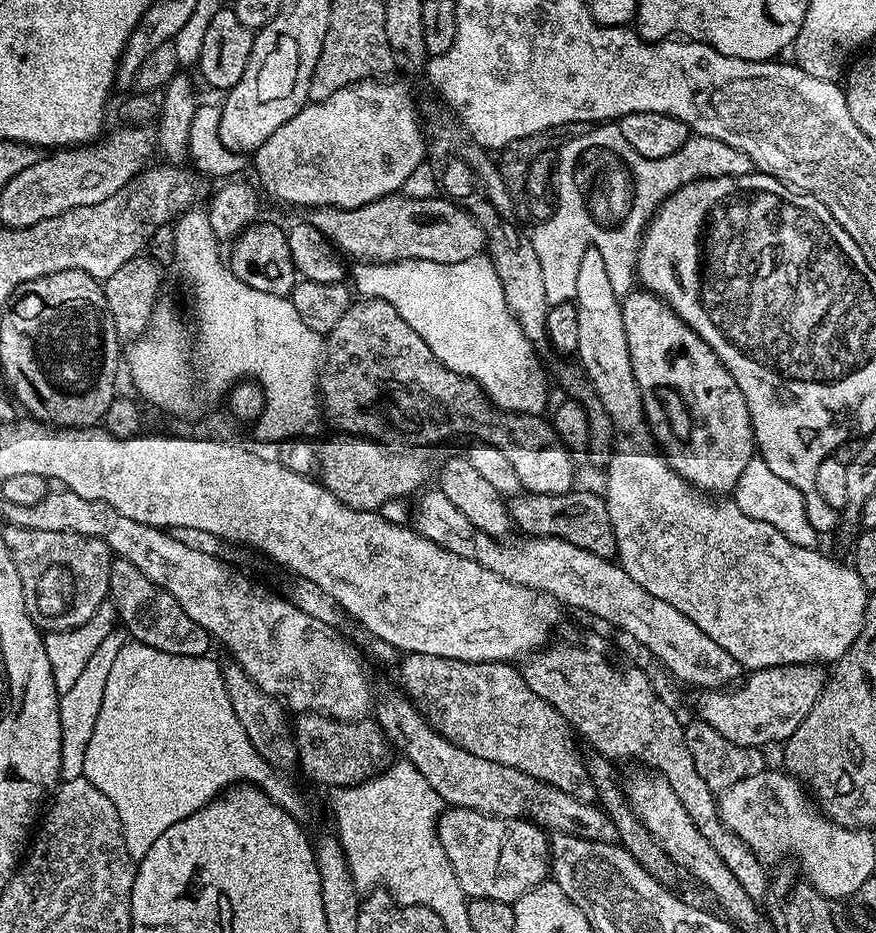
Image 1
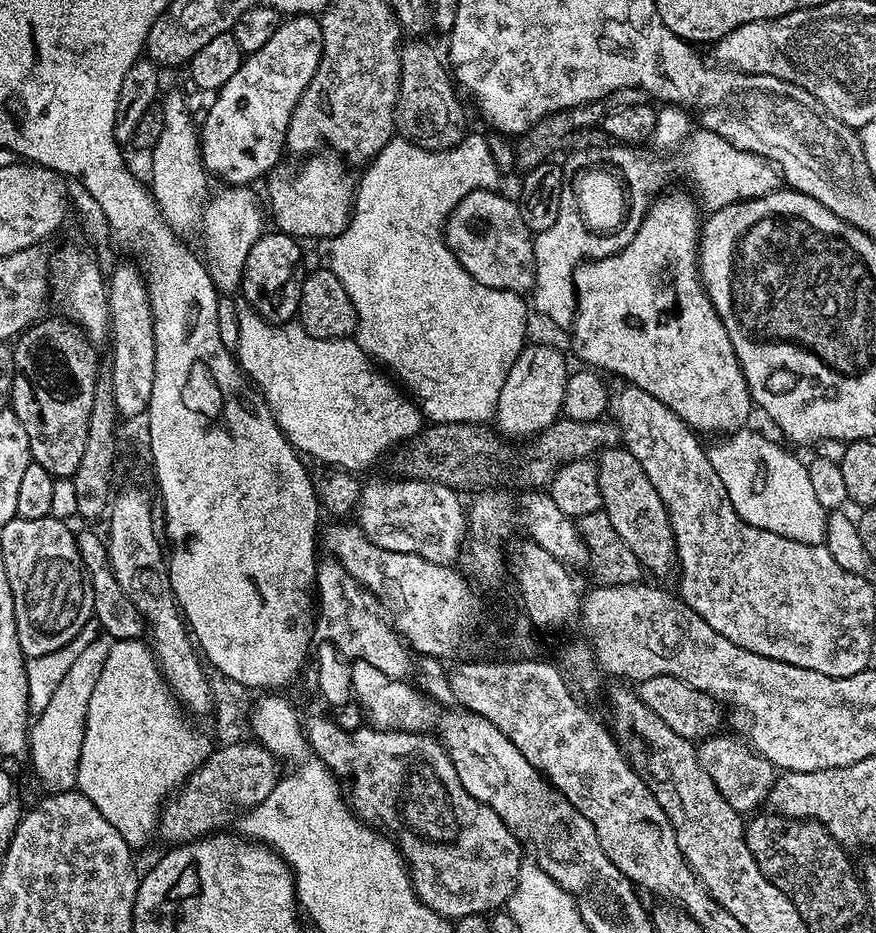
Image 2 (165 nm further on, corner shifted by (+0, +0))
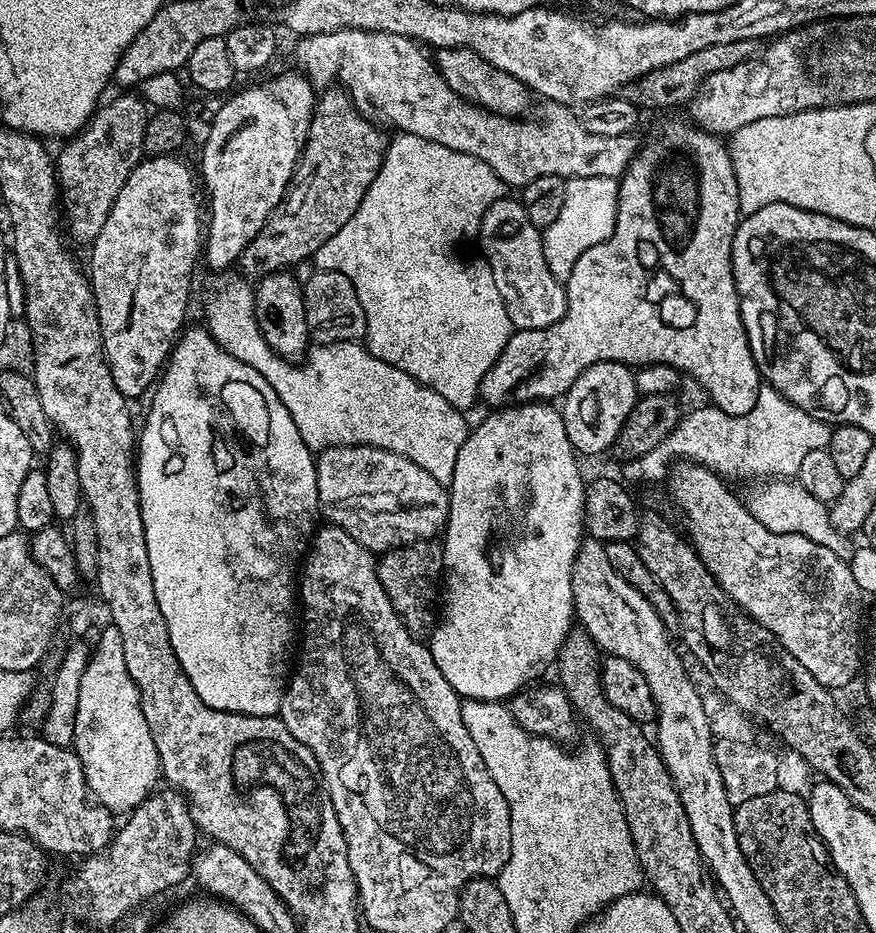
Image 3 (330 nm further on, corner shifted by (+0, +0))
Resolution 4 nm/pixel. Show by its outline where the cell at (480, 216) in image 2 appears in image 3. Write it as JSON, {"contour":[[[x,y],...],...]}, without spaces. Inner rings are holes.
{"contour":[[[519,199],[496,200],[488,207],[480,223],[478,248],[494,274],[494,286],[498,286],[498,294],[502,294],[513,329],[538,330],[554,326],[554,322],[563,318],[568,305],[565,285],[550,274],[541,229],[526,218],[526,210]]]}

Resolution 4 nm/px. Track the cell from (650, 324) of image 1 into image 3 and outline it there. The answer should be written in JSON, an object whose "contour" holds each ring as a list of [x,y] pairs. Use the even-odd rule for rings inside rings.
{"contour":[[[691,119],[668,120],[660,128],[657,136],[652,136],[648,144],[639,145],[635,158],[618,180],[618,210],[616,211],[616,225],[614,234],[606,238],[606,242],[598,242],[598,246],[590,246],[574,262],[574,270],[570,270],[570,278],[566,282],[568,305],[566,314],[554,326],[546,326],[538,330],[521,328],[513,331],[512,337],[506,342],[502,354],[490,366],[486,378],[480,384],[481,401],[485,400],[492,410],[507,408],[514,404],[530,404],[533,402],[552,402],[563,397],[570,390],[570,386],[586,369],[598,362],[618,362],[629,366],[643,366],[645,364],[665,364],[685,377],[693,376],[704,387],[711,403],[731,416],[750,414],[754,410],[754,402],[758,402],[758,394],[762,387],[762,377],[756,369],[752,351],[748,345],[748,335],[742,322],[740,313],[740,295],[736,289],[736,279],[732,273],[732,243],[736,227],[742,219],[740,199],[738,198],[738,182],[734,174],[732,159],[728,153],[727,143],[717,133],[707,132],[697,126]]]}

